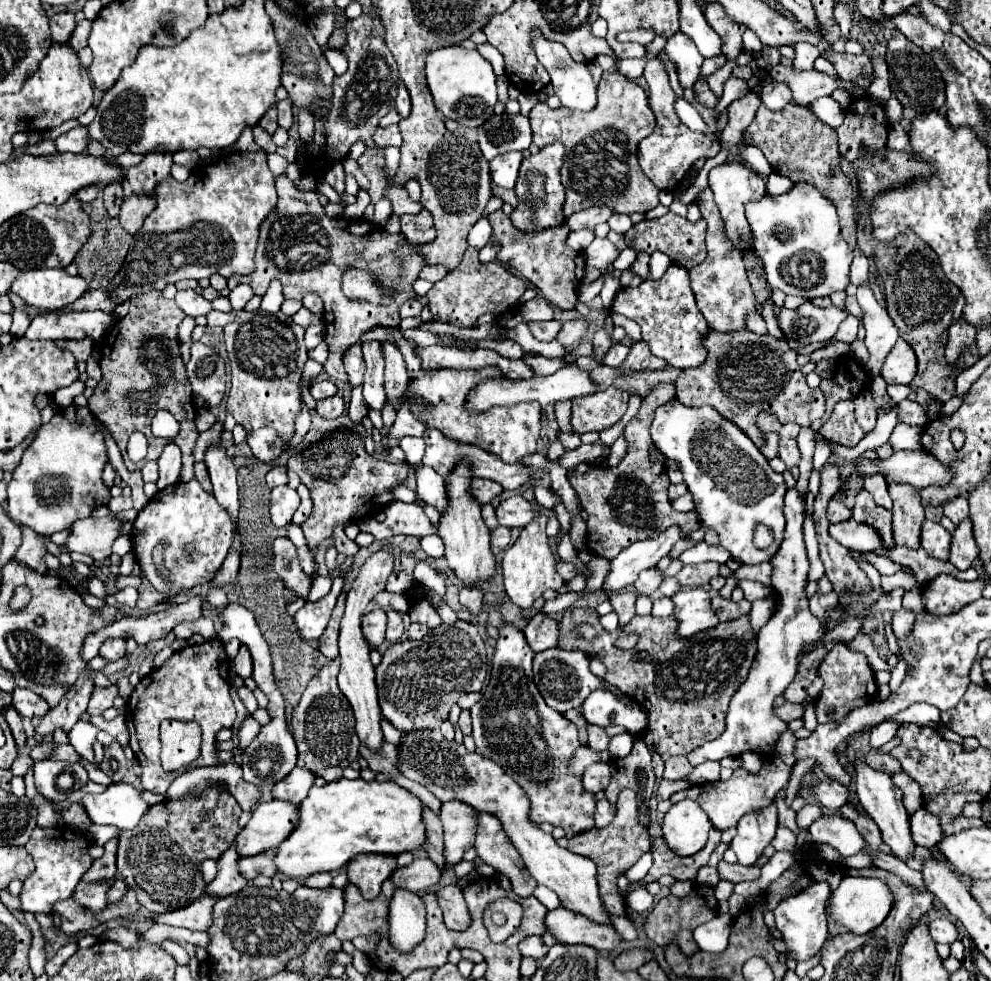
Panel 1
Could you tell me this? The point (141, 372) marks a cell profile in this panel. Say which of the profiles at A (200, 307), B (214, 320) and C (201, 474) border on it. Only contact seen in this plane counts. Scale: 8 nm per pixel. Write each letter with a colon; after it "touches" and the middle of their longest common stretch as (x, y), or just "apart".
A: touches (179, 307)
B: apart
C: touches (193, 468)

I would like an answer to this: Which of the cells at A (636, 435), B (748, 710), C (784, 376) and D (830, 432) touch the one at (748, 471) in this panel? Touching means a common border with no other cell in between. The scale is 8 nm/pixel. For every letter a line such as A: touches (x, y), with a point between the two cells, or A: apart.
A: touches (653, 417)
B: touches (784, 528)
C: touches (730, 421)
D: apart

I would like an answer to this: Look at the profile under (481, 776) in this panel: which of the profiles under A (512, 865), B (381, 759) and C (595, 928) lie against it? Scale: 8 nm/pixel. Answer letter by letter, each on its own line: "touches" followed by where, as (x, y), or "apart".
A: touches (511, 844)
B: touches (395, 761)
C: touches (584, 915)

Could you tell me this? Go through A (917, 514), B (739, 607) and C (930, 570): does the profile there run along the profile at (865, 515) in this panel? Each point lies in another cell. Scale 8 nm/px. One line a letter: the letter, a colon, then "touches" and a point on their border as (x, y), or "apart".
A: touches (892, 528)
B: apart
C: touches (888, 550)

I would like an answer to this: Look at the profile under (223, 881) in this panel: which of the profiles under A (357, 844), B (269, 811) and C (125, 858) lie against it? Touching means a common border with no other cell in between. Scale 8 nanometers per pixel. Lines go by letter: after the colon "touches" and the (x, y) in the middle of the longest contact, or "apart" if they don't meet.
A: apart
B: touches (237, 850)
C: touches (225, 851)

